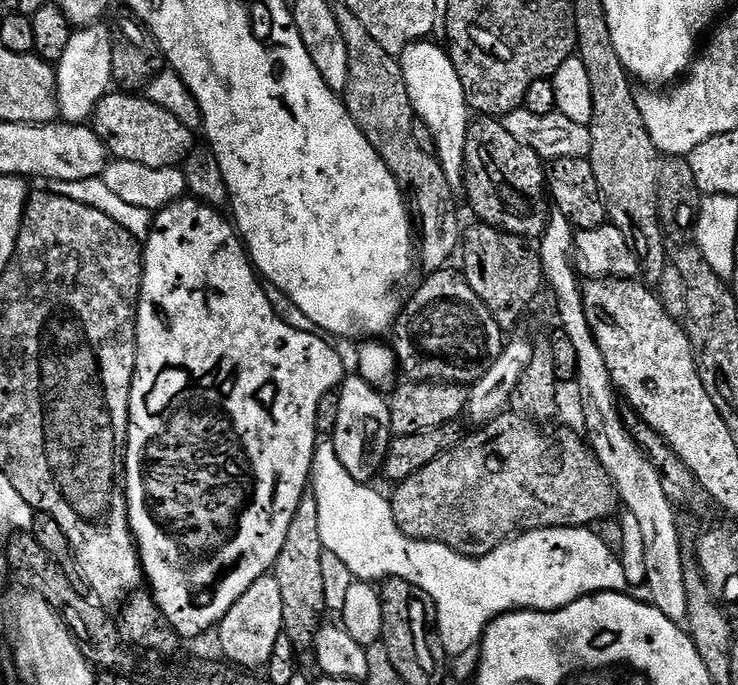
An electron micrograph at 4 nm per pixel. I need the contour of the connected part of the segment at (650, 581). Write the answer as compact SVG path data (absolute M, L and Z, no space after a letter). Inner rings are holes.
M632 448L624 452L604 452L601 464L614 477L623 507L636 515L645 534L646 589L651 603L675 624L683 625L688 619L688 591L684 581L686 553L680 549L680 528L676 525L677 509L662 490L662 478L648 460L640 460Z

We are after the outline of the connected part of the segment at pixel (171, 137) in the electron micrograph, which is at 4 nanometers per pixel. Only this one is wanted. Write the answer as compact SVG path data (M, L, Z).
M123 90L109 91L98 102L94 113L94 129L115 159L142 162L142 166L151 168L179 165L194 148L193 129L184 125L174 113L143 95L129 94Z

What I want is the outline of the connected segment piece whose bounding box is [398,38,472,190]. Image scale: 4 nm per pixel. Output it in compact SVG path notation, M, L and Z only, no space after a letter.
M425 38L407 44L398 54L398 59L412 109L417 119L426 124L434 140L433 149L443 173L453 189L461 189L465 181L465 152L472 110L449 51L443 45L438 46L434 40Z

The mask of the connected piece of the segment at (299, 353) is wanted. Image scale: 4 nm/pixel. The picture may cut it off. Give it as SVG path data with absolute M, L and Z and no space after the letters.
M184 198L155 213L152 233L142 244L144 277L140 283L140 305L136 307L136 373L132 379L126 421L128 451L124 454L124 474L128 490L128 522L139 549L143 575L148 584L152 583L151 596L184 638L206 631L211 624L211 628L219 625L244 591L275 567L282 547L286 546L290 522L294 522L294 514L301 511L304 487L306 490L310 484L318 443L316 415L320 412L320 399L332 387L342 385L346 377L343 358L323 340L323 335L315 331L303 332L287 324L276 313L233 221L223 220L216 212L219 211L213 205L200 199Z

